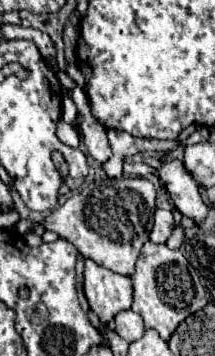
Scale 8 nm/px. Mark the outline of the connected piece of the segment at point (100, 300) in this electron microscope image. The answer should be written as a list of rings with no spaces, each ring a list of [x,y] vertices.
[[[85,259],[84,294],[88,298],[90,308],[106,324],[118,312],[130,310],[130,306],[132,306],[132,280],[126,276],[120,276],[104,266],[98,266],[90,259]]]

